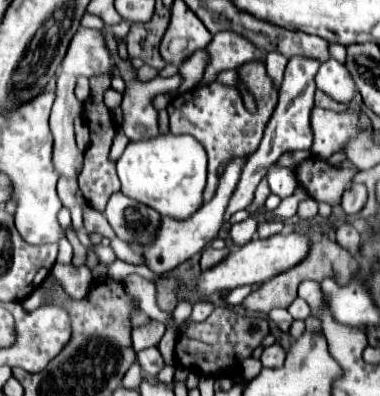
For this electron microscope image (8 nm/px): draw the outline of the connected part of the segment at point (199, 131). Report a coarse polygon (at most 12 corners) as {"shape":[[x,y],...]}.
{"shape":[[264,59],[237,69],[256,96],[196,86],[168,104],[170,132],[208,154],[204,202],[226,162],[250,156],[278,102]]}

